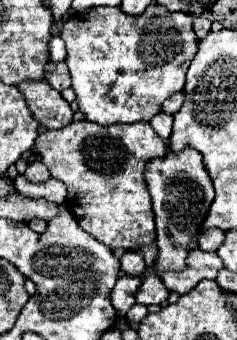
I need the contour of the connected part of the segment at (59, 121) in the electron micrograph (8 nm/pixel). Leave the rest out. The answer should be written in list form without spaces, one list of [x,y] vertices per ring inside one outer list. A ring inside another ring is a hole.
[[[25,80],[17,84],[33,118],[45,128],[63,128],[73,122],[71,106],[45,80]]]

